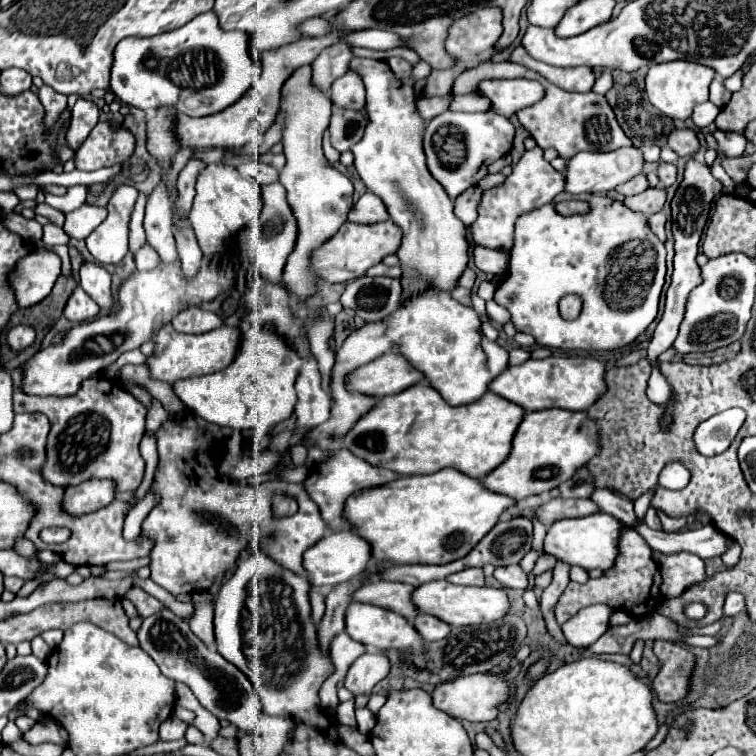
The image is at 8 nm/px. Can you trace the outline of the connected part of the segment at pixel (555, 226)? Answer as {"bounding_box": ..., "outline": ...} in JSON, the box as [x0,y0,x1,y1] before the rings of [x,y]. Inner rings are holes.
{"bounding_box":[495,194,665,350],"outline":[[[579,194],[575,196],[575,200],[585,200],[591,204],[591,210],[587,214],[575,214],[575,216],[561,216],[555,212],[553,208],[553,202],[551,204],[545,204],[541,208],[535,208],[531,212],[525,212],[517,218],[517,224],[515,224],[515,244],[511,248],[511,258],[509,258],[509,270],[507,270],[507,276],[503,278],[503,282],[499,282],[497,286],[497,292],[495,292],[495,302],[503,308],[509,310],[511,314],[511,322],[515,326],[517,332],[525,332],[525,334],[531,334],[537,344],[541,346],[547,346],[547,348],[563,348],[563,350],[615,350],[615,348],[623,348],[627,344],[631,344],[641,332],[645,332],[645,328],[655,320],[657,316],[657,308],[659,308],[659,296],[661,296],[661,290],[663,290],[663,284],[665,284],[665,246],[661,240],[657,240],[657,236],[651,232],[649,224],[647,224],[647,216],[645,214],[639,214],[639,212],[633,212],[629,210],[623,202],[617,202],[617,200],[611,200],[607,196],[601,196],[601,194]],[[565,294],[579,294],[583,298],[583,310],[581,314],[575,318],[575,320],[563,320],[561,314],[559,314],[559,298],[565,296]]]}

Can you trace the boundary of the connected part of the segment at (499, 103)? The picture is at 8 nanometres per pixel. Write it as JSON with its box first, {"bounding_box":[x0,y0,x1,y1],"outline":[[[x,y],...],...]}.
{"bounding_box":[477,78,545,118],"outline":[[[520,78],[484,79],[479,82],[477,90],[483,96],[487,96],[495,106],[495,112],[505,118],[513,116],[519,108],[533,105],[545,94],[543,86],[538,81]]]}

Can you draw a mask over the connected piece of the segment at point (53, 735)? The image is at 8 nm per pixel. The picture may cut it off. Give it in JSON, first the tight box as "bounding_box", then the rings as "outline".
{"bounding_box":[25,720,69,746],"outline":[[[47,720],[47,724],[35,724],[35,726],[25,734],[25,740],[31,742],[31,744],[53,742],[53,744],[67,746],[69,736],[67,736],[67,732],[65,732],[55,720]]]}

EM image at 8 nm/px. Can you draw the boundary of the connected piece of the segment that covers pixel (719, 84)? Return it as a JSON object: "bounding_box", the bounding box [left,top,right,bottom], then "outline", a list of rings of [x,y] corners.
{"bounding_box":[709,76,731,108],"outline":[[[717,76],[713,82],[711,82],[711,98],[709,98],[715,106],[719,106],[719,108],[723,108],[729,100],[731,100],[731,92],[729,90],[725,90],[725,86],[723,86],[723,80]]]}

